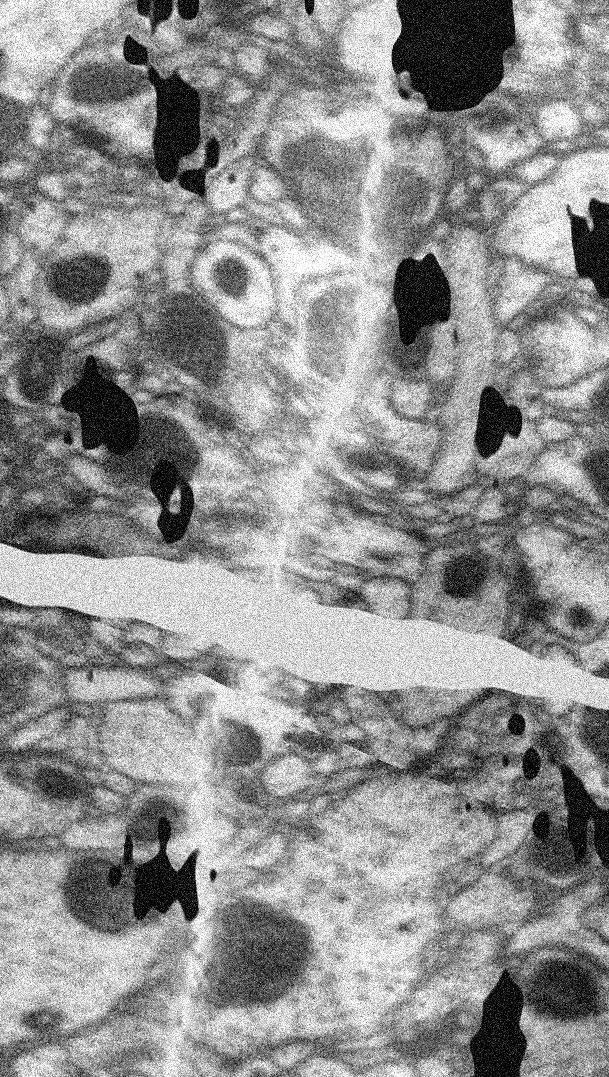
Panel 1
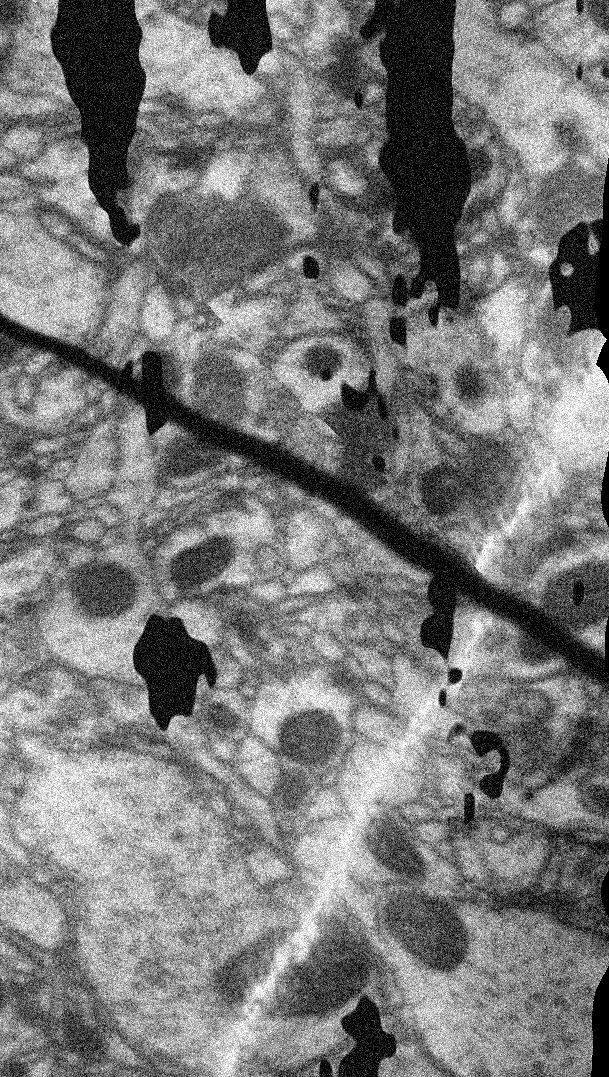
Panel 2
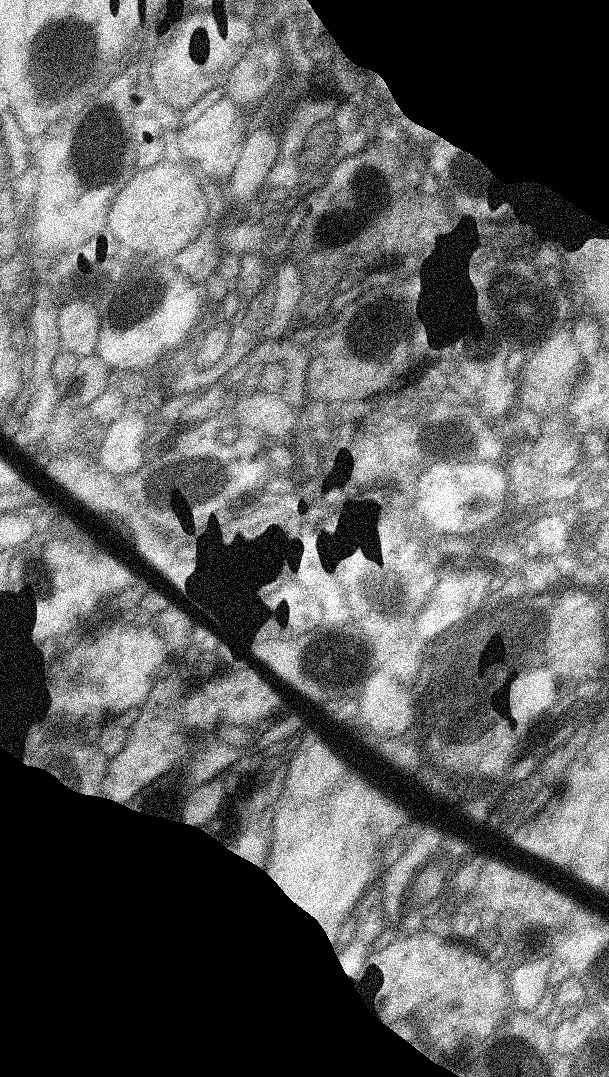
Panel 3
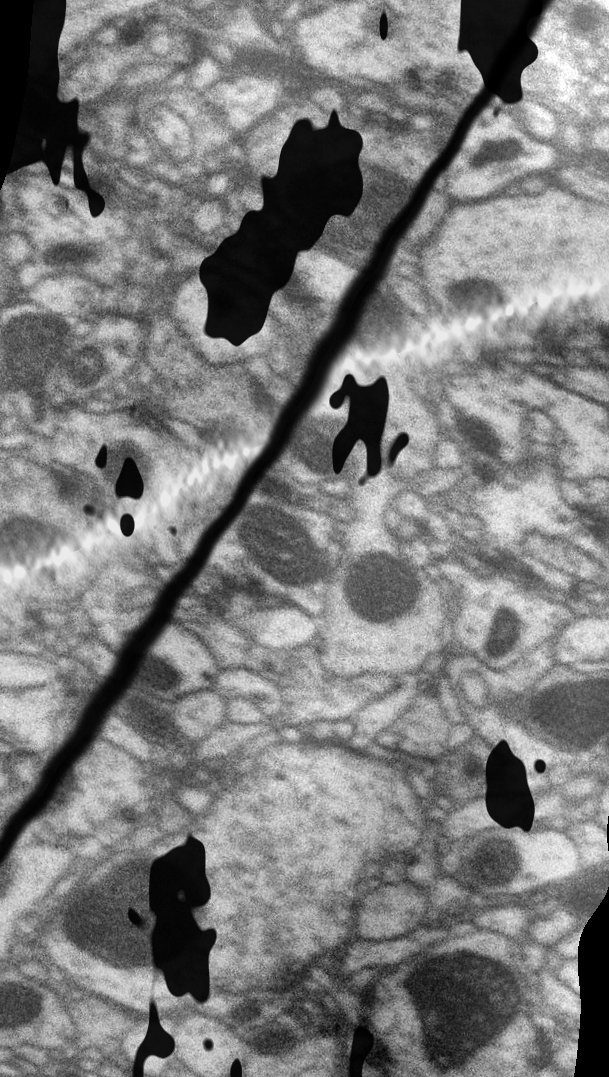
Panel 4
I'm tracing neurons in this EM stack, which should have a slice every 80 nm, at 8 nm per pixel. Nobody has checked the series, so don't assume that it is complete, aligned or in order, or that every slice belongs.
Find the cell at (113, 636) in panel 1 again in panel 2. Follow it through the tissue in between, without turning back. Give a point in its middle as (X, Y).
(410, 676)

